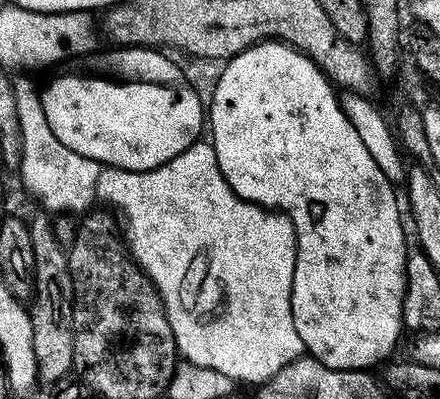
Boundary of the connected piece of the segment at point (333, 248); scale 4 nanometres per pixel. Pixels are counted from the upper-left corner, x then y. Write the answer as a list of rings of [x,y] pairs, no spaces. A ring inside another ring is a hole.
[[[265,40],[248,46],[242,53],[223,63],[224,71],[212,90],[212,106],[207,107],[206,118],[210,123],[210,141],[218,156],[218,168],[230,184],[230,188],[242,200],[253,202],[282,214],[287,214],[296,230],[296,263],[294,264],[294,280],[292,281],[292,315],[294,328],[298,328],[298,336],[302,336],[305,351],[316,358],[326,368],[339,370],[368,370],[372,366],[379,367],[389,361],[400,342],[400,333],[406,330],[404,325],[404,289],[406,288],[406,256],[410,249],[409,243],[404,243],[404,226],[400,223],[400,206],[396,203],[397,187],[374,164],[374,159],[362,144],[358,132],[354,132],[354,124],[344,114],[340,107],[338,90],[327,76],[317,68],[316,62],[310,60],[302,51],[296,50],[287,42]]]

